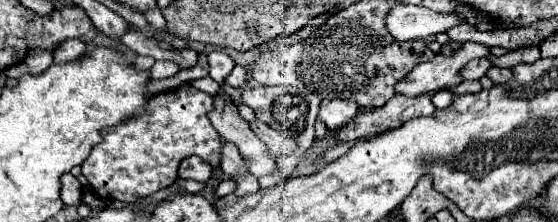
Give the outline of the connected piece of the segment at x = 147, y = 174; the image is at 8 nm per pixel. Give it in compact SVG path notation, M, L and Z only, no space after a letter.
M190 83L154 95L142 117L104 131L104 141L98 143L82 163L82 175L90 181L98 197L132 203L158 189L170 187L178 179L178 165L190 155L198 155L212 167L220 167L224 139L208 119L210 111L214 111L214 95Z

